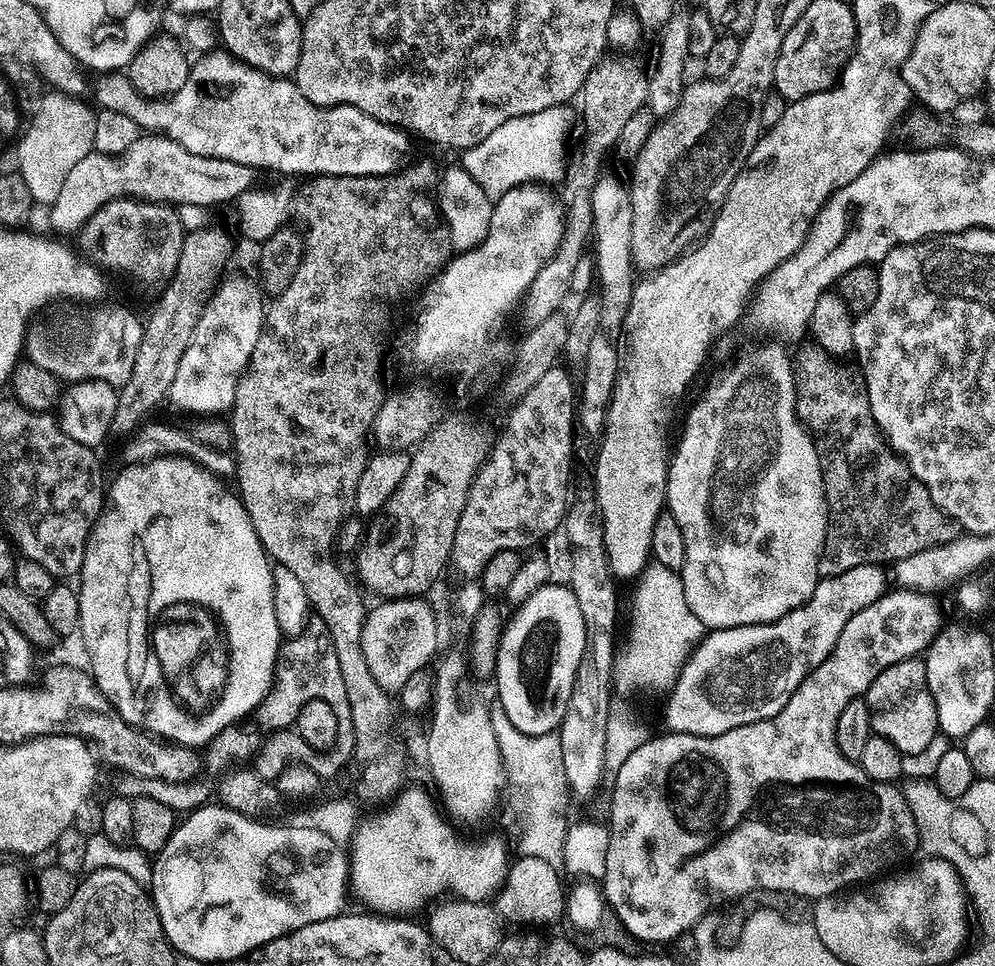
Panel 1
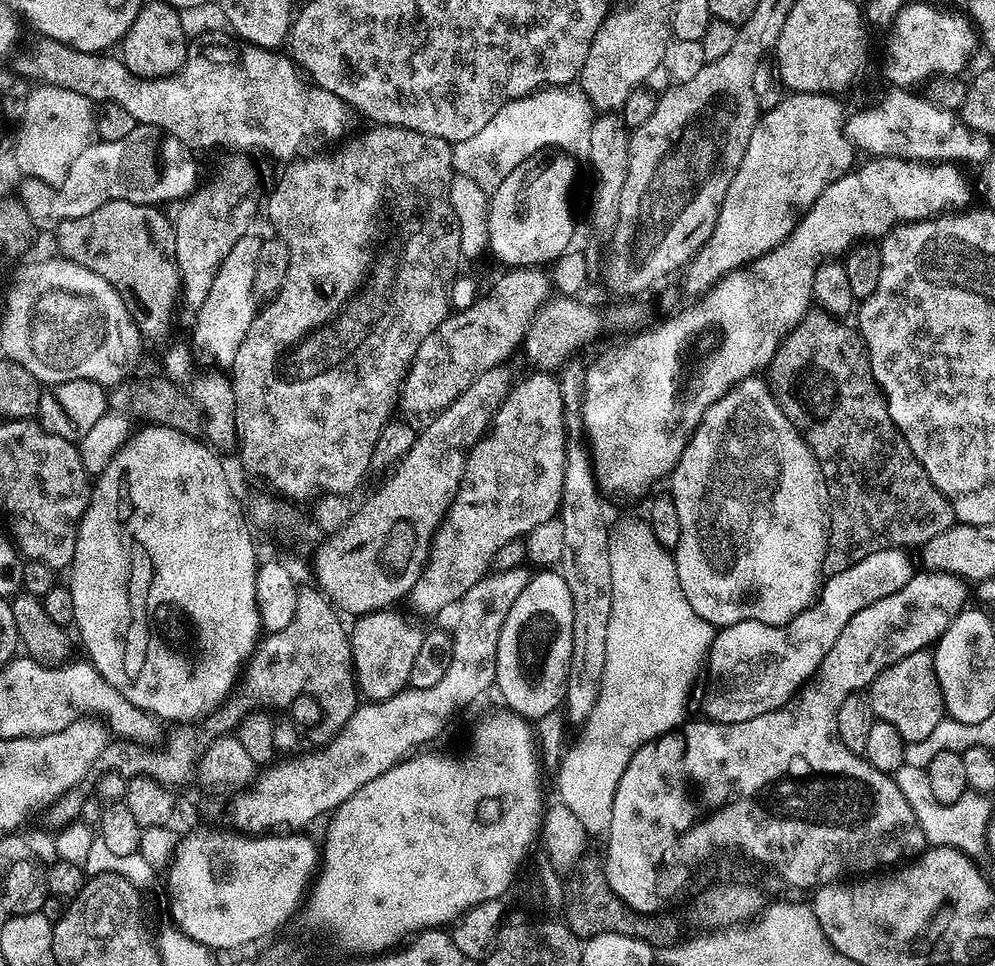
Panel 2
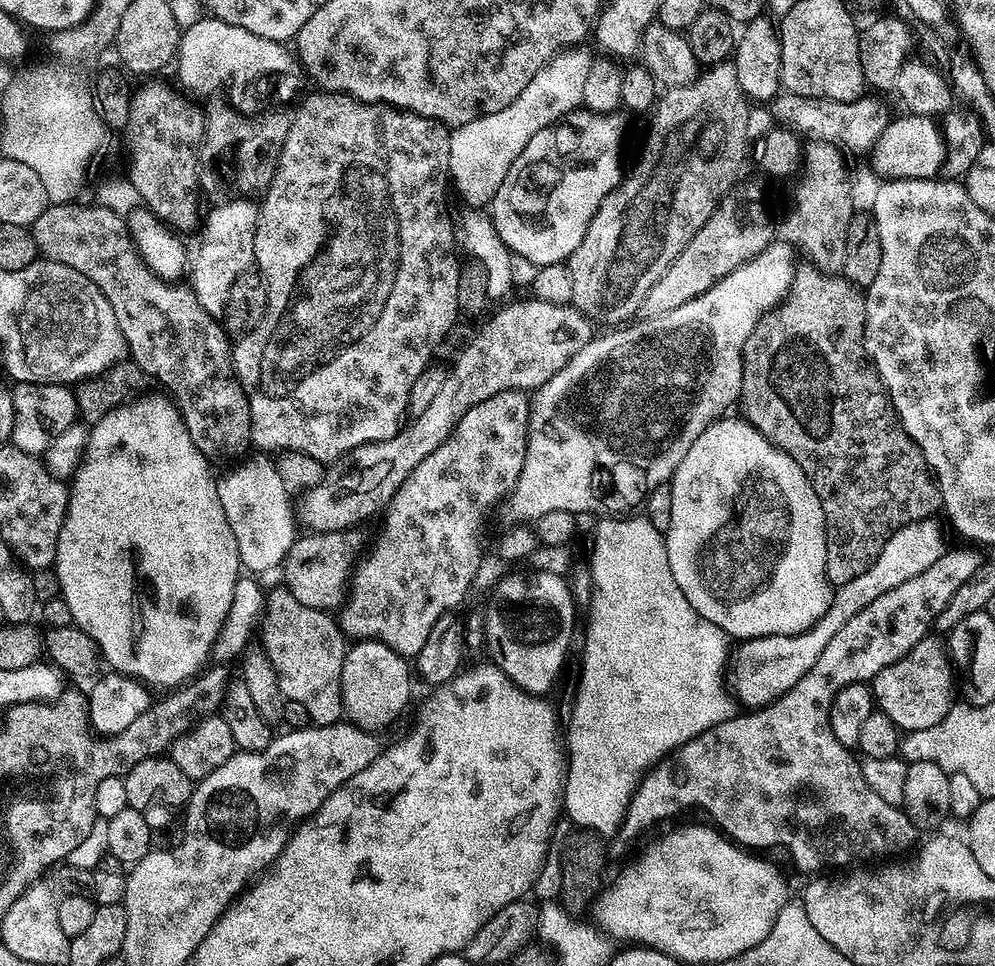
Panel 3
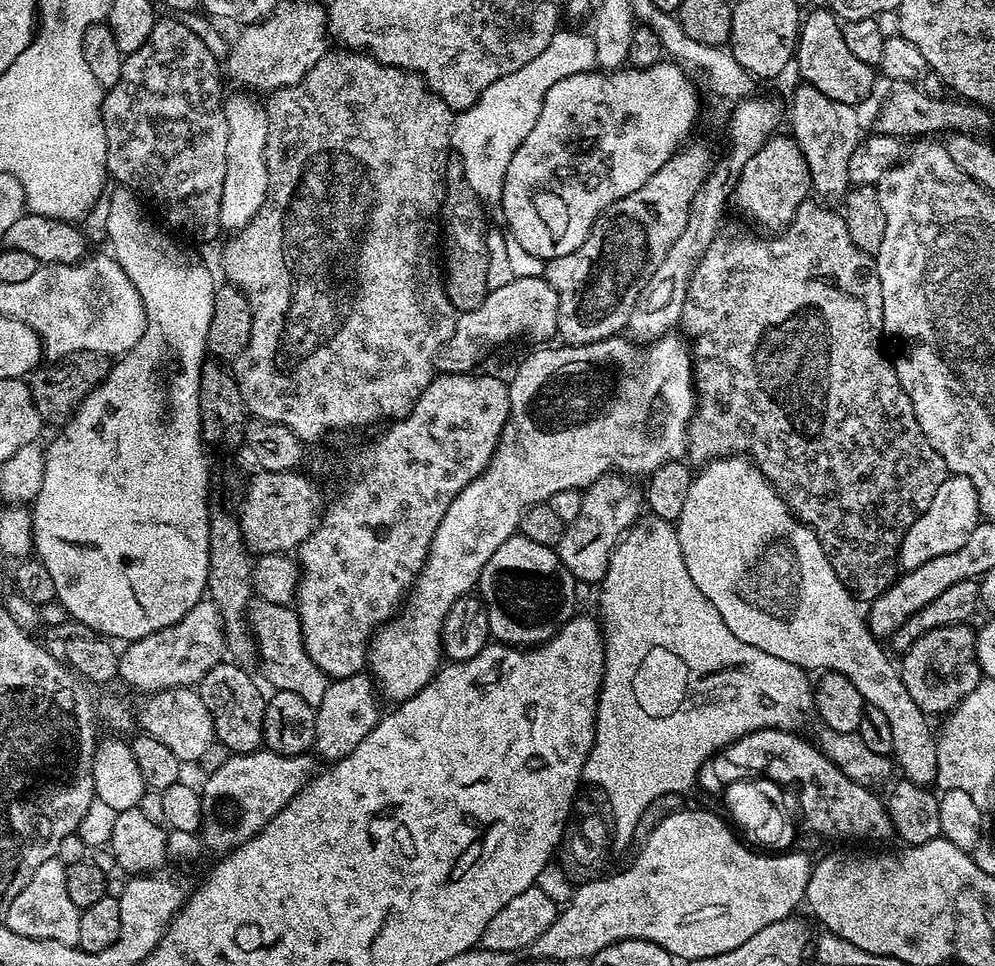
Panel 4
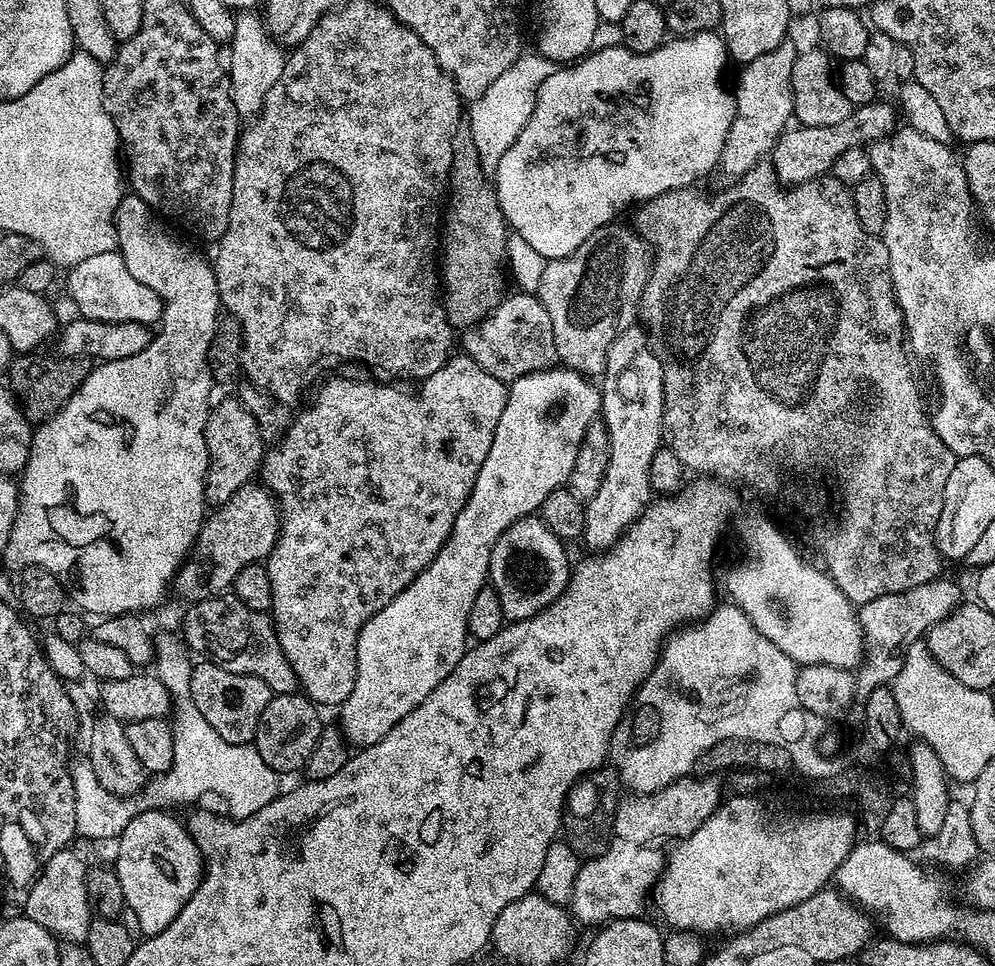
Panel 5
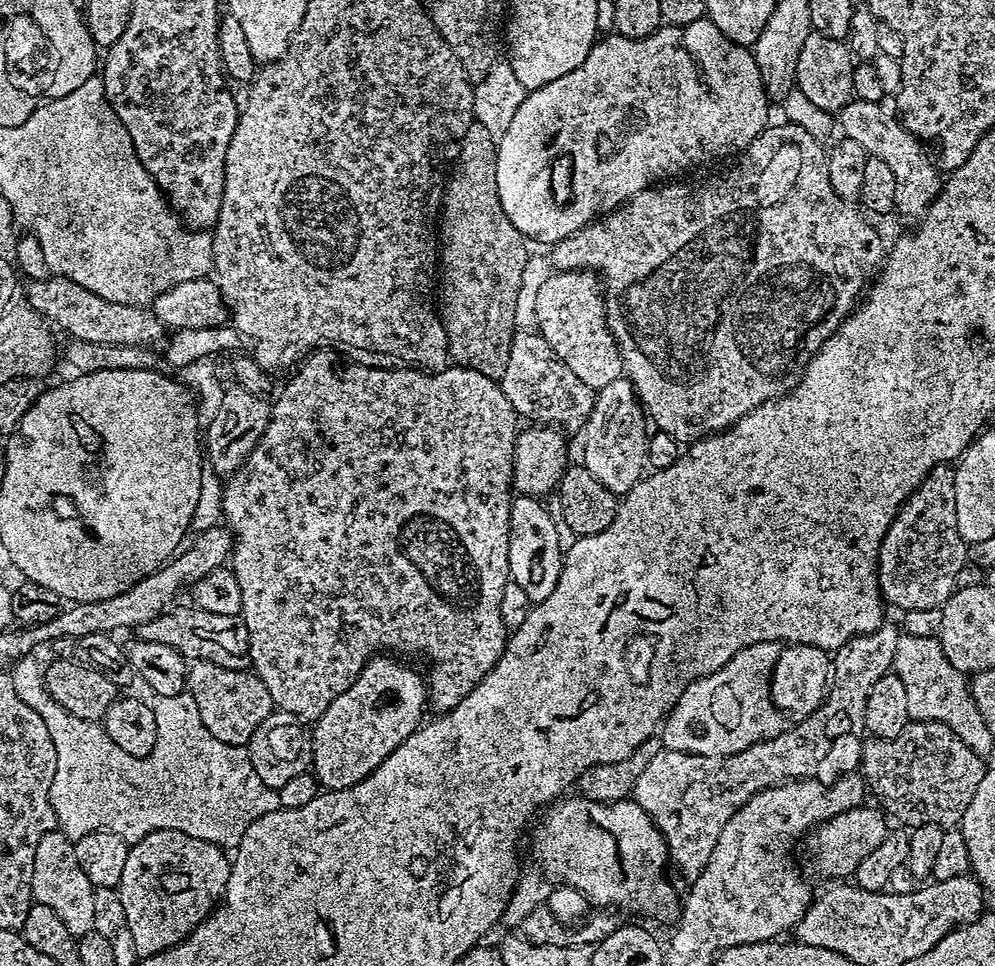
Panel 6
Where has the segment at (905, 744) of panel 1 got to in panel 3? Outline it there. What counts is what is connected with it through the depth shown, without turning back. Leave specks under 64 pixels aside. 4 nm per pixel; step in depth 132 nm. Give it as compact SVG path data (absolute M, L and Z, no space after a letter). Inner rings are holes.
M932 634L925 636L901 660L886 666L886 670L870 681L875 707L887 714L901 733L923 730L943 722L957 699L952 660L943 642L935 638L940 639Z

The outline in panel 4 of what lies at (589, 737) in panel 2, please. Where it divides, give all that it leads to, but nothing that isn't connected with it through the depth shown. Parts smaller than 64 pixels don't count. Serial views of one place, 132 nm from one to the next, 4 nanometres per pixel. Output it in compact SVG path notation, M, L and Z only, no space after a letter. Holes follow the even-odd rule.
M648 514L643 518L638 519L636 523L633 525L631 529L627 532L627 535L624 536L623 540L617 545L614 549L612 556L609 558L608 569L605 572L604 579L598 584L598 589L600 589L600 612L604 615L604 624L602 620L602 635L604 638L604 650L605 653L612 654L612 652L636 652L636 665L632 664L619 664L618 661L609 659L604 666L604 683L600 685L600 695L596 702L596 738L592 743L592 750L588 755L588 761L584 763L584 774L583 779L585 781L588 780L592 784L597 784L598 787L604 791L604 796L608 799L608 804L612 807L612 816L616 819L616 828L614 824L614 840L616 840L620 844L628 844L632 840L632 835L636 832L636 823L640 820L640 815L643 814L644 811L647 810L648 807L651 806L652 803L655 802L659 796L668 796L671 792L684 792L688 787L692 784L692 779L696 776L696 771L699 770L700 767L703 766L704 763L707 762L708 759L711 758L712 755L715 754L719 748L727 749L729 746L736 743L737 740L741 740L743 736L749 736L752 732L761 732L764 728L778 728L781 730L796 730L799 729L799 724L803 722L804 719L807 718L808 712L813 711L814 708L814 684L810 679L808 681L809 673L805 671L805 669L800 668L797 664L791 664L790 662L786 662L782 658L774 658L774 654L766 654L762 650L758 650L754 646L750 646L746 642L742 642L742 638L738 638L731 630L730 626L726 624L722 614L718 612L716 607L711 604L707 597L704 596L702 590L698 588L694 584L694 578L690 578L690 570L686 566L686 562L684 561L684 551L682 550L682 546L680 545L680 533L677 531L675 527L669 521L663 520L662 518L658 518L657 516ZM636 704L638 704L642 711L644 711L644 728L640 728L636 732Z

